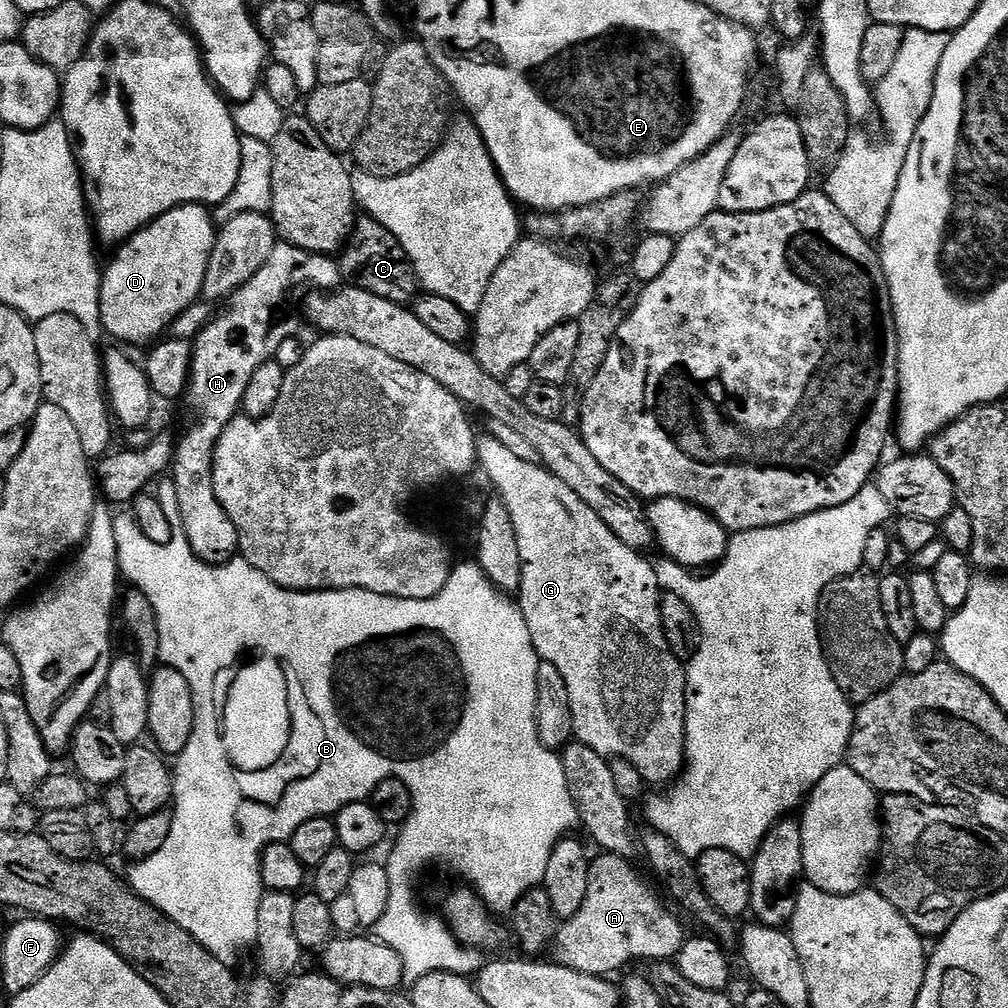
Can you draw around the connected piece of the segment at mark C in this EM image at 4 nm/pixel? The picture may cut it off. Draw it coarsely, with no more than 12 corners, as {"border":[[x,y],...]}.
{"border":[[357,219],[338,263],[345,281],[408,306],[416,272],[398,238]]}

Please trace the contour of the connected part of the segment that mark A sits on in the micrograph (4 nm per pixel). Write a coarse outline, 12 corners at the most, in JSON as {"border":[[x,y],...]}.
{"border":[[613,852],[561,923],[555,963],[608,978],[668,962],[683,926]]}

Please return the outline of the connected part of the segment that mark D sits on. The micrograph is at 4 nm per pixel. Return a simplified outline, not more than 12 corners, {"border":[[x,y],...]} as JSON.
{"border":[[184,204],[119,245],[100,324],[159,341],[201,299],[217,235]]}

